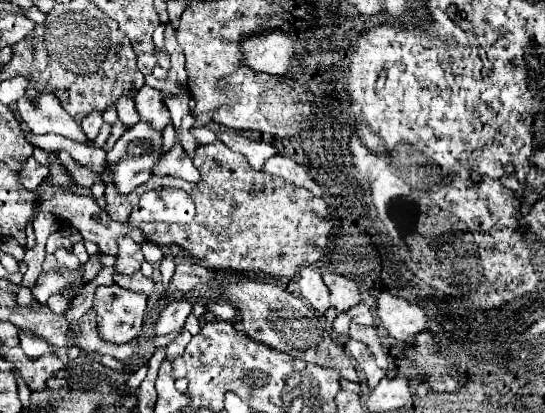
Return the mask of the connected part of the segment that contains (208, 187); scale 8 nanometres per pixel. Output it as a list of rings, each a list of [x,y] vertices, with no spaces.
[[[222,141],[197,146],[193,163],[202,174],[202,183],[192,185],[174,177],[152,177],[146,189],[170,185],[194,195],[196,217],[188,225],[148,223],[142,227],[150,243],[170,247],[172,243],[186,249],[206,267],[234,269],[240,273],[266,273],[292,279],[304,265],[322,259],[332,219],[328,203],[304,187],[296,187],[278,175],[256,171],[244,155],[230,151]]]

